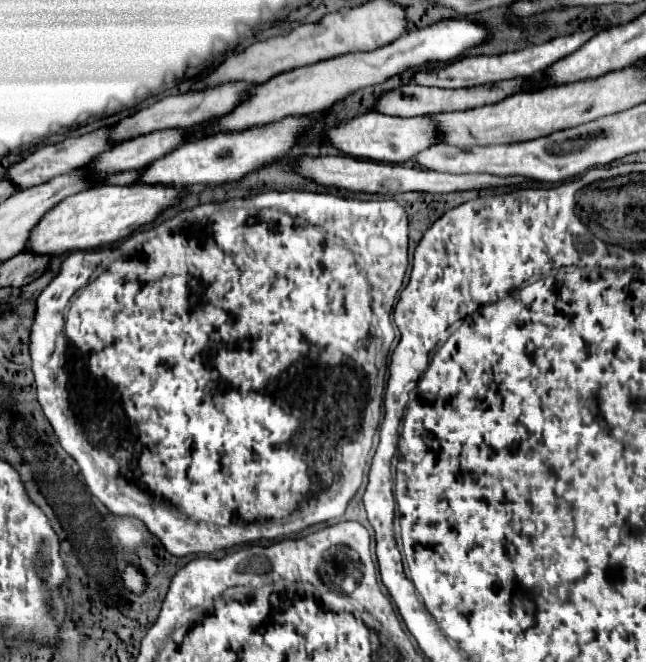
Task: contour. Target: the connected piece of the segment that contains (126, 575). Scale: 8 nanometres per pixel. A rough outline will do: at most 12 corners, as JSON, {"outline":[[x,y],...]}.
{"outline":[[124,569],[126,589],[142,593],[146,581],[138,569]]}

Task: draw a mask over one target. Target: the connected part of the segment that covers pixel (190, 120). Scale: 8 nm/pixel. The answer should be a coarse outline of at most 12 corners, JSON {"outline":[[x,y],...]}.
{"outline":[[248,83],[182,93],[110,127],[124,143],[162,129],[188,129],[246,99]]}

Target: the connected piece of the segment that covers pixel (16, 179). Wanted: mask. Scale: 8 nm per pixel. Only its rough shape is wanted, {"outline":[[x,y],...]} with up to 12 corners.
{"outline":[[106,127],[46,145],[12,163],[18,189],[84,167],[110,149]]}

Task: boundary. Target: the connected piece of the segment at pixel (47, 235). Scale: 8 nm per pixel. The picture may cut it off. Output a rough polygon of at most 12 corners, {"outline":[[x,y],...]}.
{"outline":[[100,185],[66,197],[26,251],[62,255],[128,237],[184,189]]}

